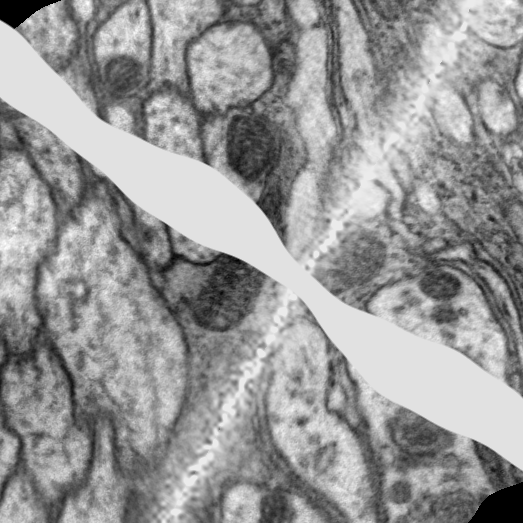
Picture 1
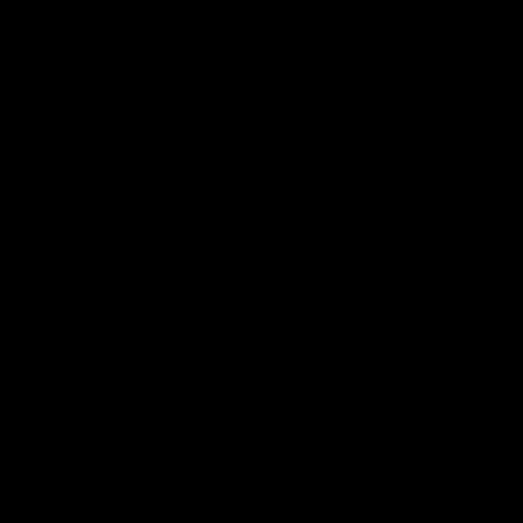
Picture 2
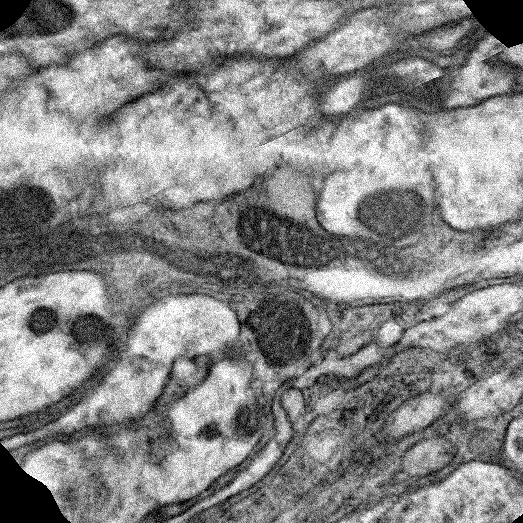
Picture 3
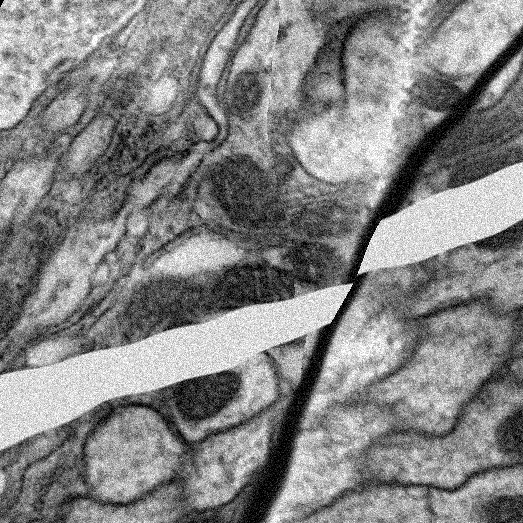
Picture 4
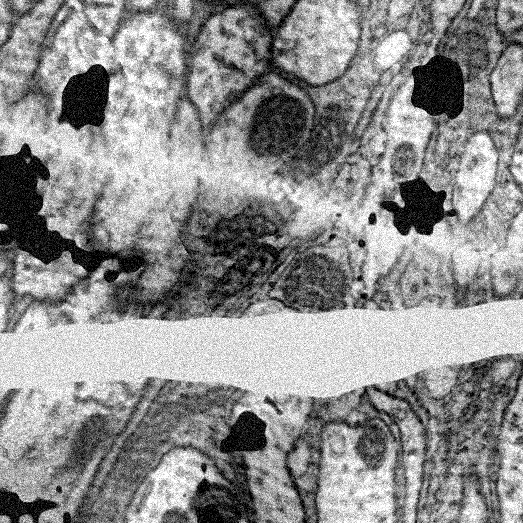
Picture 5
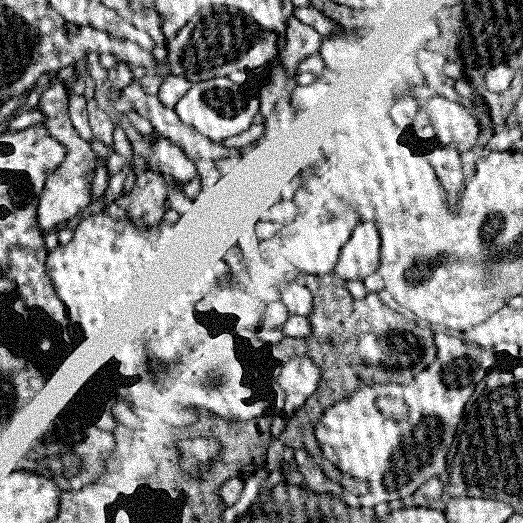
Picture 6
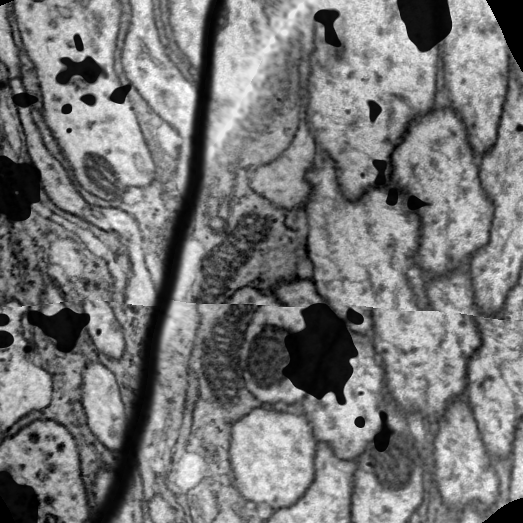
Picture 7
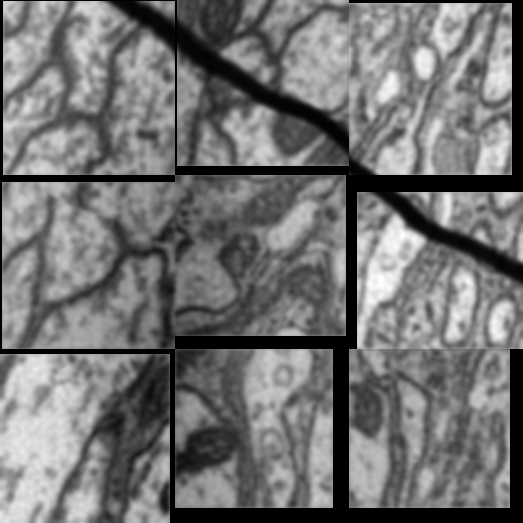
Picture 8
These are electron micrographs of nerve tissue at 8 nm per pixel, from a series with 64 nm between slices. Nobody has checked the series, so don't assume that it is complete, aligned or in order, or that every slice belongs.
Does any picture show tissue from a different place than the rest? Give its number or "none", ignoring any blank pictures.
6

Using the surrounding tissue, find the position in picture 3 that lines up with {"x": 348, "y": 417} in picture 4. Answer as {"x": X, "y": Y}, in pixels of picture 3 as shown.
{"x": 202, "y": 60}

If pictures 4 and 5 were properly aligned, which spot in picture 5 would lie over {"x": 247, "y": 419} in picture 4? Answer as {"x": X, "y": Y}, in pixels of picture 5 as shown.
{"x": 223, "y": 114}

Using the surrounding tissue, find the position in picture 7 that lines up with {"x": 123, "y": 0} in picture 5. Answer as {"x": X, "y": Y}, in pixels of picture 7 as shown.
{"x": 473, "y": 396}

